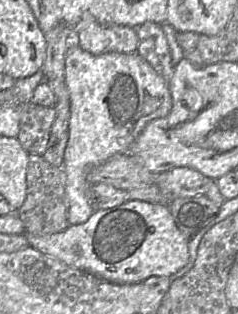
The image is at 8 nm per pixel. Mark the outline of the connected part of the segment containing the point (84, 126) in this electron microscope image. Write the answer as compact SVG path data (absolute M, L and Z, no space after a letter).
M75 42L68 47L65 57L65 80L70 95L68 141L65 148L63 170L66 174L67 217L69 225L85 223L94 213L89 191L88 173L106 160L120 153L129 153L147 124L166 117L172 108L172 97L166 82L148 62L135 53L109 52L93 55Z

